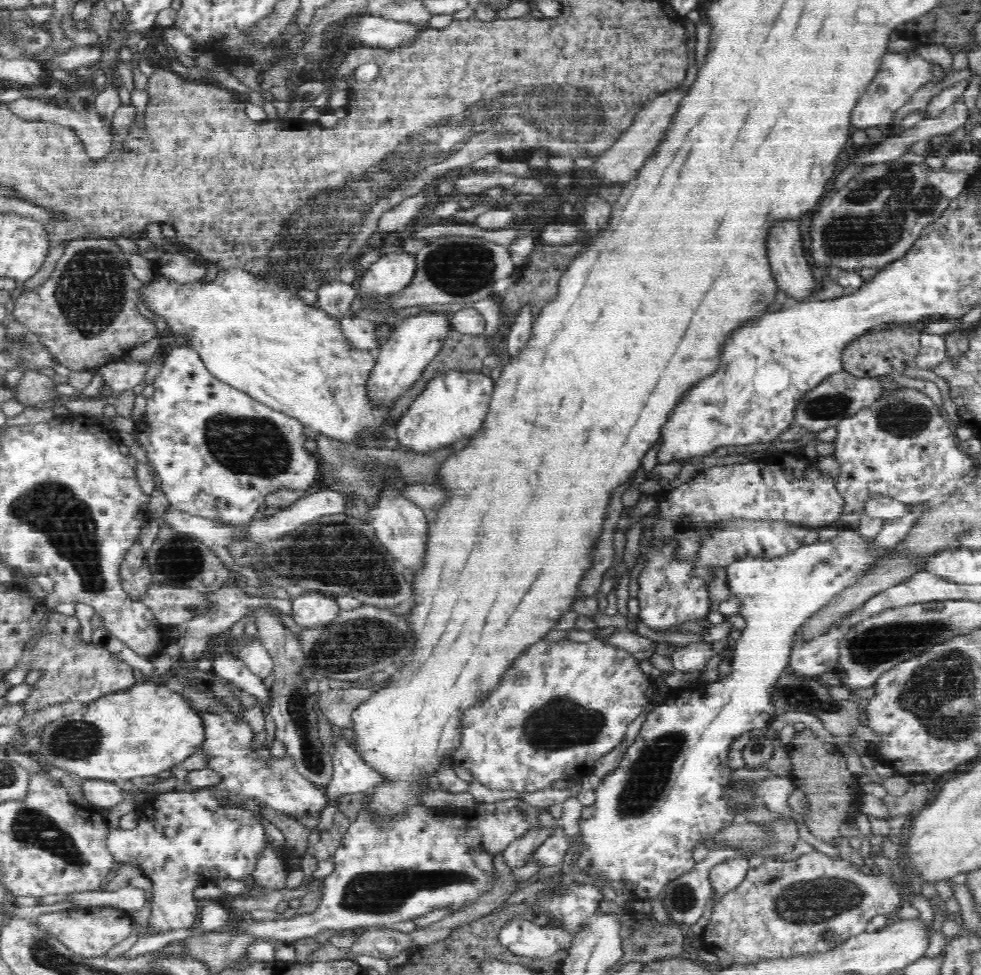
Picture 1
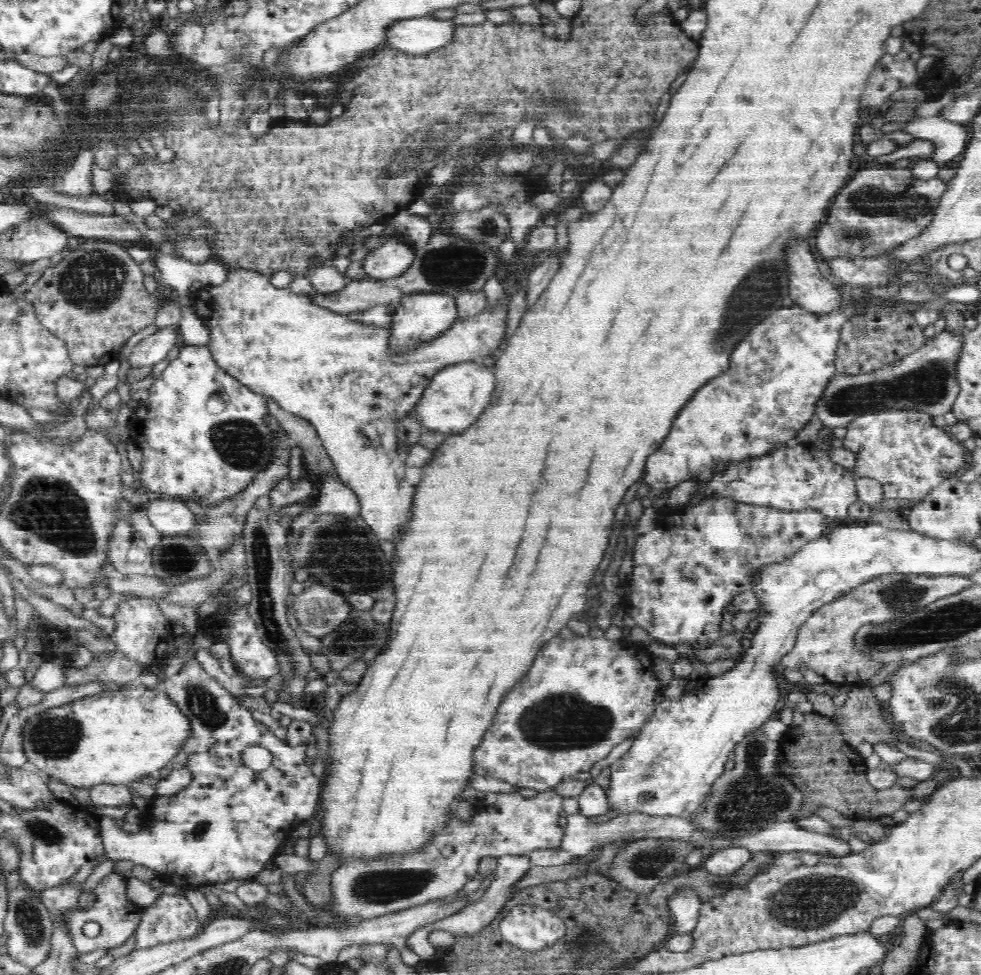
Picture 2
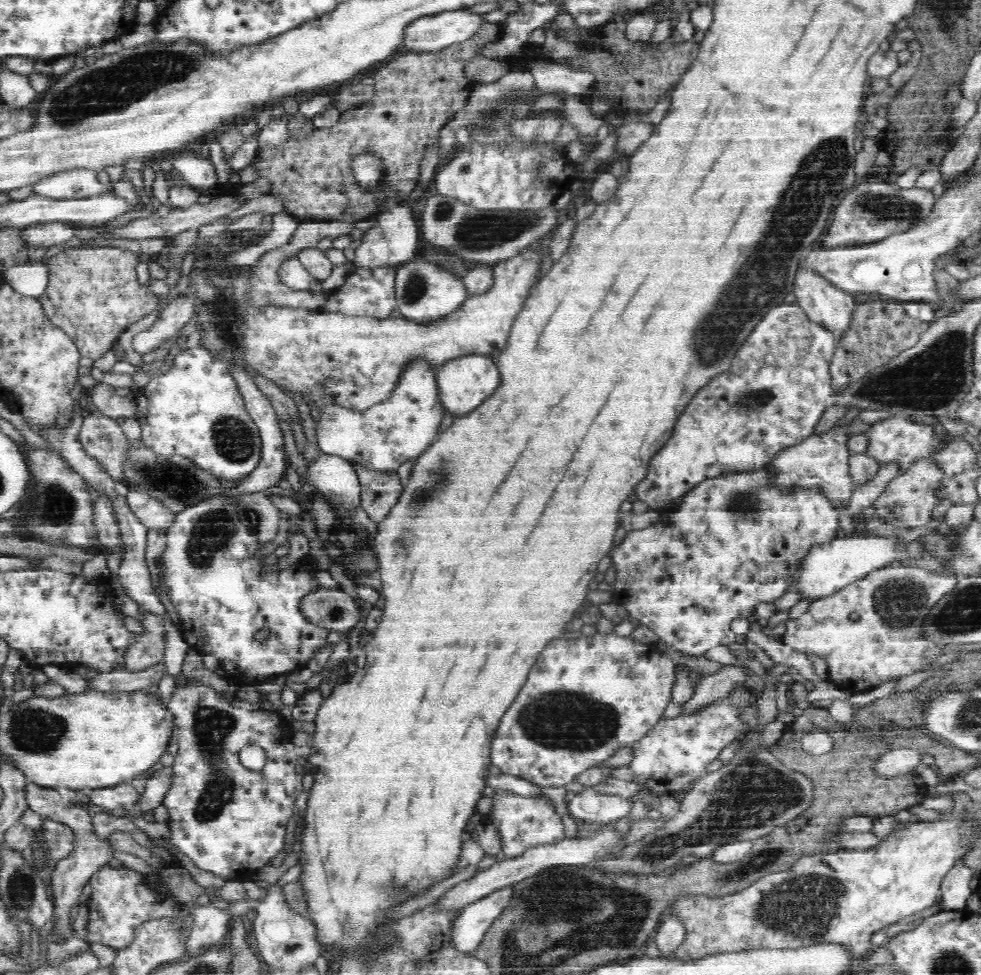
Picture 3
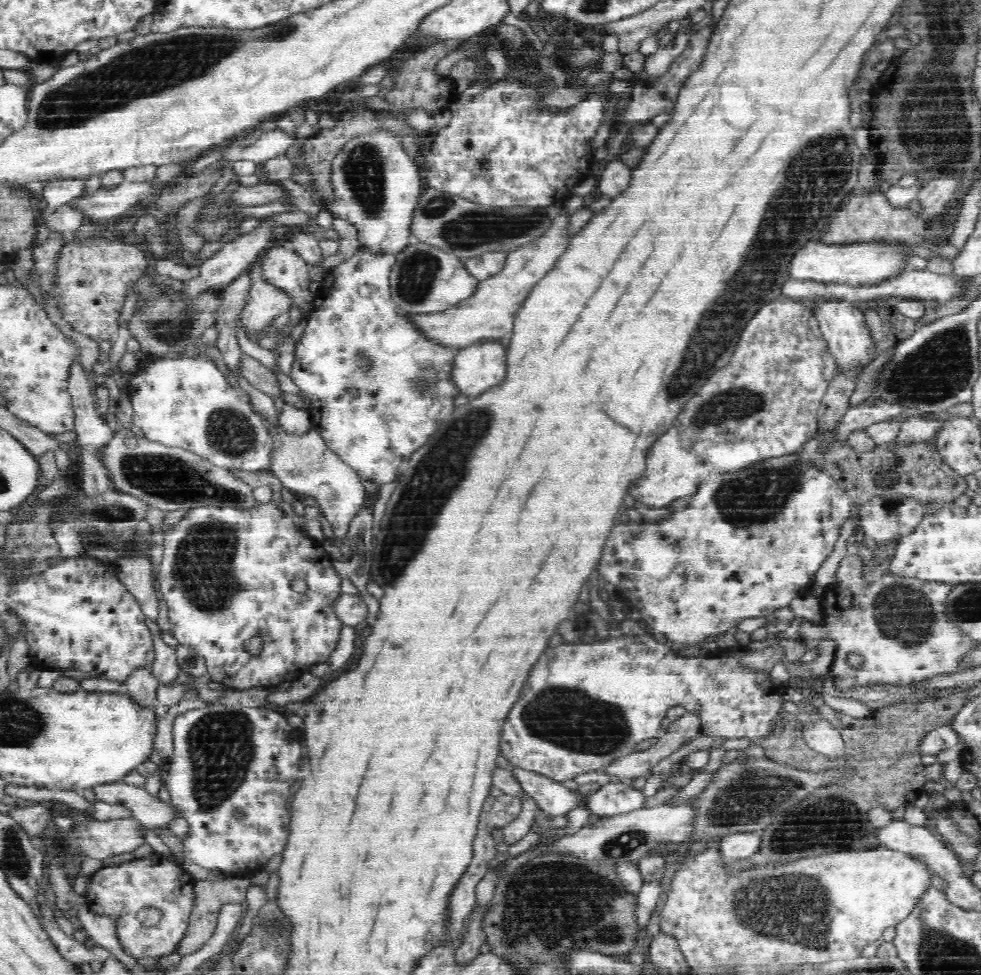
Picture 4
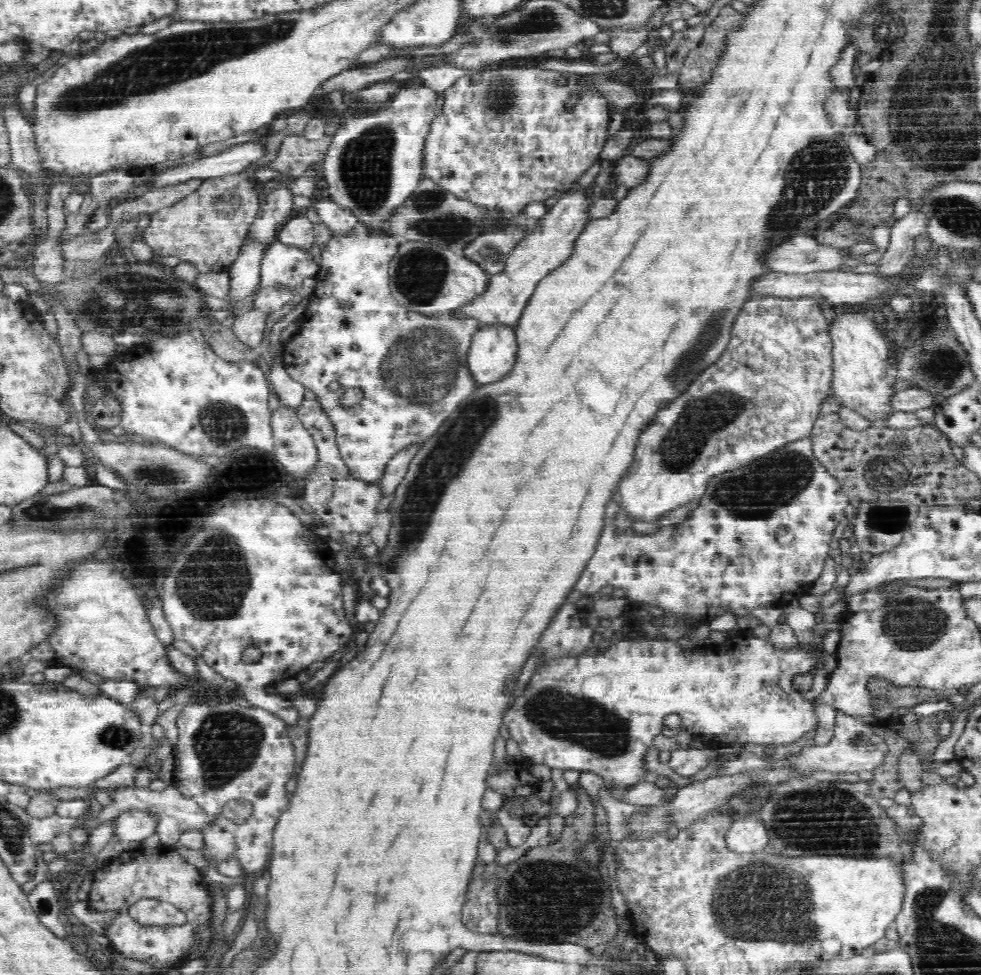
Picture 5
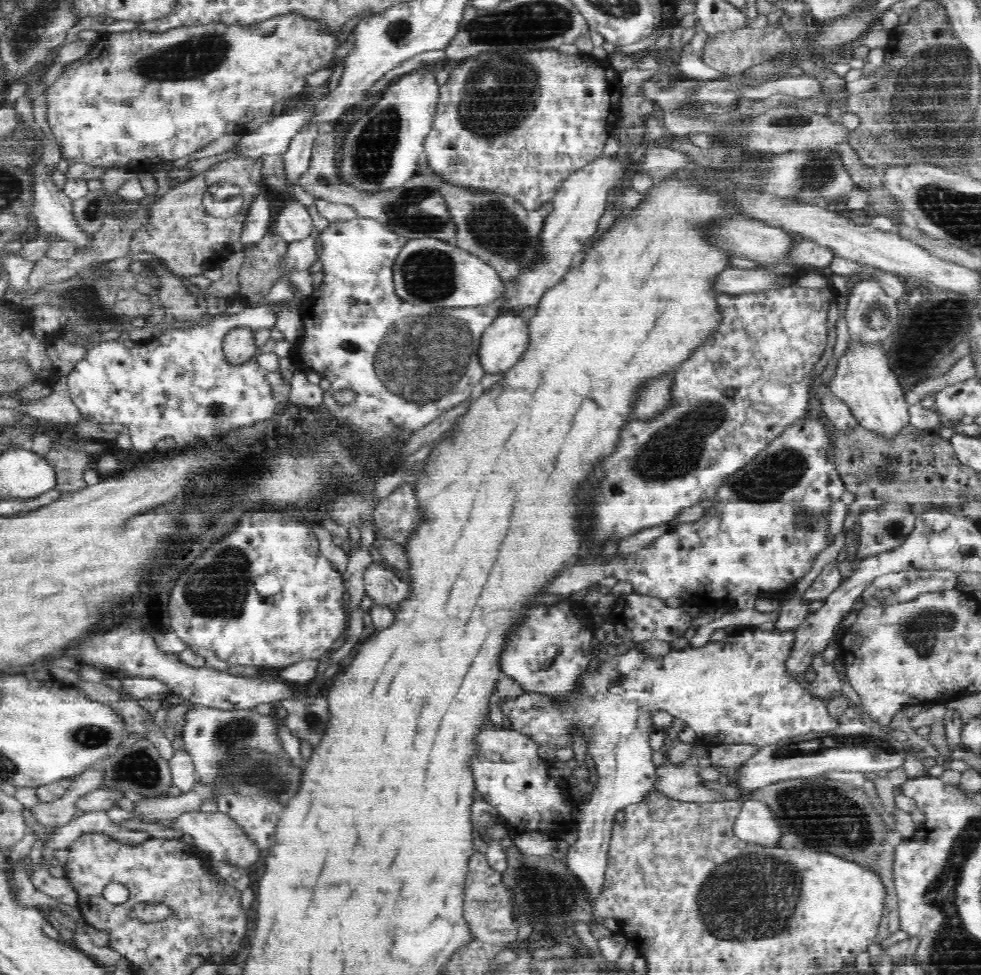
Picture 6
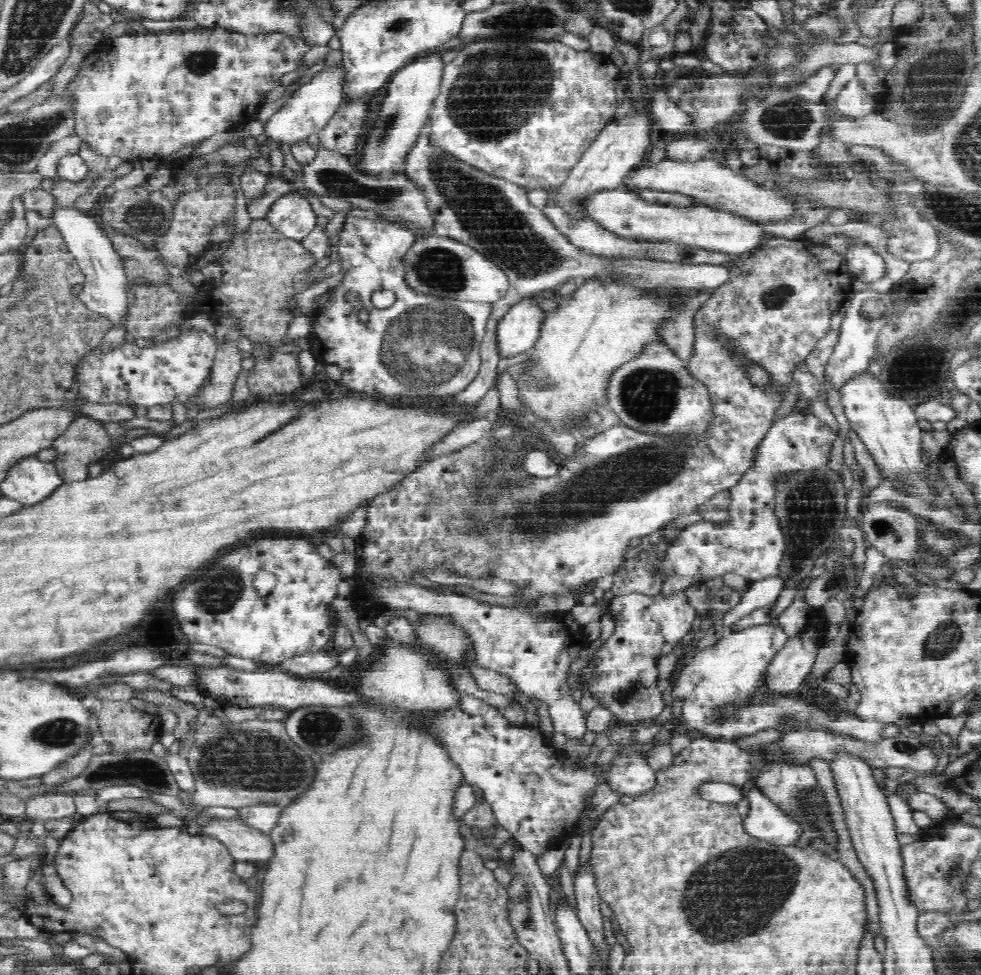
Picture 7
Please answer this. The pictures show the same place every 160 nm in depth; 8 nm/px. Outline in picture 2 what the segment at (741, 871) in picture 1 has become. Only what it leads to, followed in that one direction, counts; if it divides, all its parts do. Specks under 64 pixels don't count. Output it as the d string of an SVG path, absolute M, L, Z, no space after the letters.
M729 847L726 850L713 851L706 856L703 866L708 872L724 876L733 874L734 871L741 870L742 866L752 858L751 851L747 847Z

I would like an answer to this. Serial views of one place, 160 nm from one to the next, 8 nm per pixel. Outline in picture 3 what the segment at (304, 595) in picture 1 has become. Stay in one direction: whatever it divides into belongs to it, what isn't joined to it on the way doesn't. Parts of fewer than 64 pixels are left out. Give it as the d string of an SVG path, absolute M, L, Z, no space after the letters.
M335 588L308 593L302 598L301 609L312 623L341 634L347 634L363 616L354 598Z

